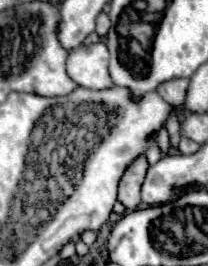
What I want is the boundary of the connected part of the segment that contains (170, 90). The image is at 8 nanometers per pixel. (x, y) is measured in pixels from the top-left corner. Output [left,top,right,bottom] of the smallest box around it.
[158,79,188,111]

